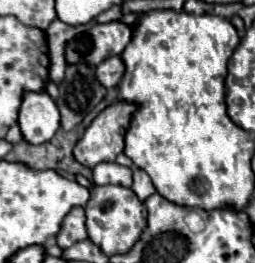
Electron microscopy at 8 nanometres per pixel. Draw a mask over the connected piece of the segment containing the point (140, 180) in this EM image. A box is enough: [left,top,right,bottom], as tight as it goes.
[132,167,156,201]

